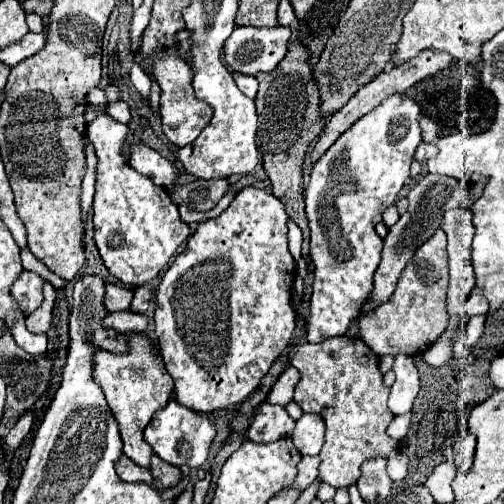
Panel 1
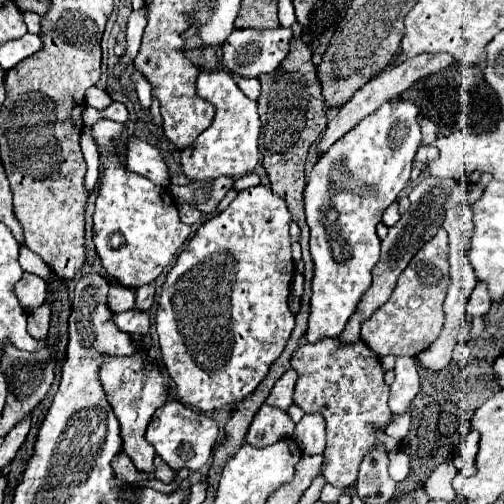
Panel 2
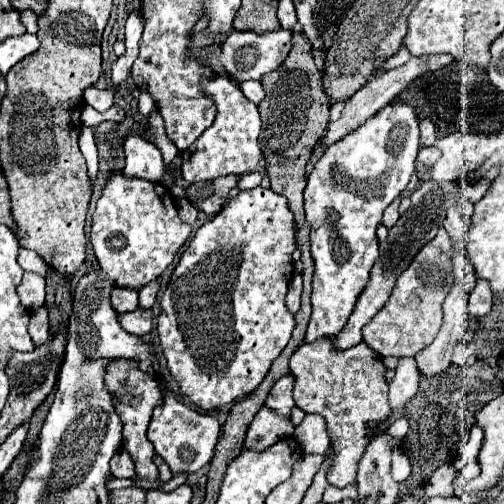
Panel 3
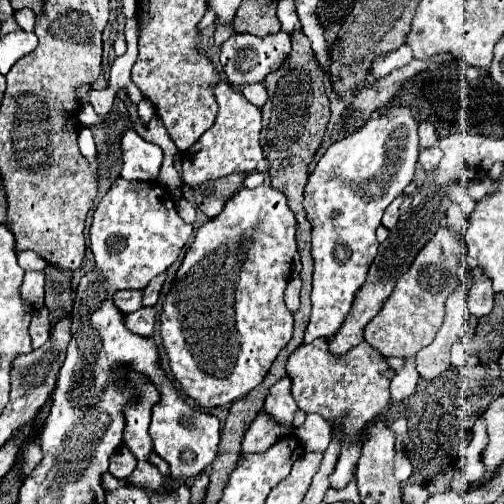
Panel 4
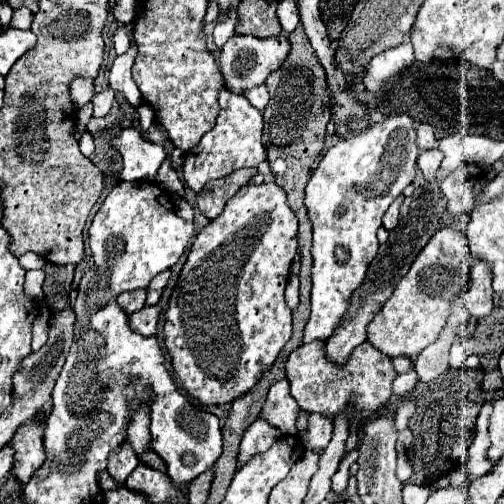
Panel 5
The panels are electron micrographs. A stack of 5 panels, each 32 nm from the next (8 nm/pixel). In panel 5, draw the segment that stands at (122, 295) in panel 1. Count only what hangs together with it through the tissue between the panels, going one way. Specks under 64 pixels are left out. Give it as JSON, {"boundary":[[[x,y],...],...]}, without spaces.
{"boundary":[[[130,290],[130,292],[122,292],[122,296],[116,302],[120,304],[120,308],[132,314],[144,306],[144,298],[146,298],[146,290]]]}

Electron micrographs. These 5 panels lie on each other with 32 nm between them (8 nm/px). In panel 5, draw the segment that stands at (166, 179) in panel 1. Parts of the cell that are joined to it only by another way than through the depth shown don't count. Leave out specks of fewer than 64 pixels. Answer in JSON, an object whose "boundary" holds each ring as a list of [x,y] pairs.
{"boundary":[[[126,128],[120,132],[118,140],[112,142],[122,158],[122,180],[154,180],[158,174],[158,168],[162,160],[166,158],[166,152],[162,146],[152,144],[140,136],[136,128]]]}

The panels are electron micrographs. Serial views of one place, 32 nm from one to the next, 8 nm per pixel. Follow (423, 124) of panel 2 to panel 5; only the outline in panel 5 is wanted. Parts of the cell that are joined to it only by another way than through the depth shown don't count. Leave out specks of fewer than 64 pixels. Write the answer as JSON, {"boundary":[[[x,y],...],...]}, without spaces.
{"boundary":[[[420,124],[420,128],[418,128],[418,148],[420,148],[420,152],[436,148],[436,136],[434,136],[434,128],[430,124]]]}

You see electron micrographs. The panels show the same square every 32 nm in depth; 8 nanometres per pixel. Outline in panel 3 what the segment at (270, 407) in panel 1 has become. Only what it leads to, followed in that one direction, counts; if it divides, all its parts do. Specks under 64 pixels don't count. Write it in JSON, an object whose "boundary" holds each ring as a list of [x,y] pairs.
{"boundary":[[[262,406],[246,432],[244,446],[250,450],[264,450],[264,448],[268,448],[268,446],[276,444],[278,440],[288,438],[292,434],[294,434],[292,420]]]}

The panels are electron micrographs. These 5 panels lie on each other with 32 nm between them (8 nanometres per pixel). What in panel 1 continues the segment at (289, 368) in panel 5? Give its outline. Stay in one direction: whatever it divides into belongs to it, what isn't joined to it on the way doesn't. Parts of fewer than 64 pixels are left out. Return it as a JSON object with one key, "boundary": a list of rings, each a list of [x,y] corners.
{"boundary":[[[342,336],[324,340],[322,344],[306,342],[298,346],[290,364],[300,370],[294,402],[302,412],[318,414],[326,422],[326,442],[320,452],[320,480],[334,488],[356,484],[360,464],[368,456],[390,456],[396,450],[396,442],[386,434],[394,414],[386,404],[390,390],[378,372],[378,356],[360,338],[350,340]]]}

